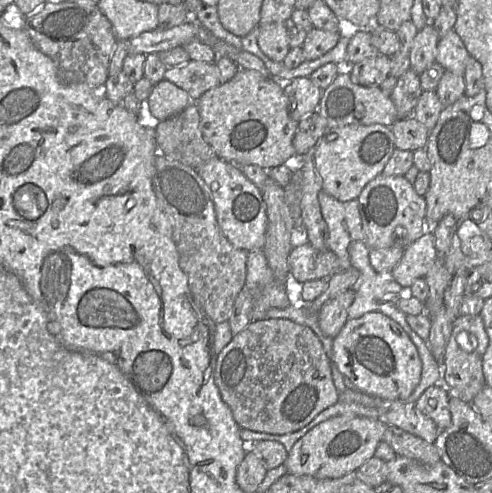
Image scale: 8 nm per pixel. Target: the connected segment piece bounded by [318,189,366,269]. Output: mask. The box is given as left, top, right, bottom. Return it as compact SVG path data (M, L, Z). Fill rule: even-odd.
M321 189L318 193L321 212L329 229L328 248L340 261L340 269L351 266L348 248L352 242L365 242L361 229L358 200L341 202Z

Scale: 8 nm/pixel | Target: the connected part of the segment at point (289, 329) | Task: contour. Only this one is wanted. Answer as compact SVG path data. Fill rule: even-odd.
M285 318L252 320L244 330L234 335L231 341L223 348L218 356L216 356L214 380L219 389L222 400L230 408L239 427L255 432L284 435L298 431L308 425L320 412L339 401L339 392L332 379L332 364L323 343L310 327Z

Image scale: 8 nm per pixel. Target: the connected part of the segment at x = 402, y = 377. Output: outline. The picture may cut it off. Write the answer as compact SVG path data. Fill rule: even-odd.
M380 312L348 319L332 341L331 358L355 388L382 400L407 400L421 379L422 361L417 347L398 323Z

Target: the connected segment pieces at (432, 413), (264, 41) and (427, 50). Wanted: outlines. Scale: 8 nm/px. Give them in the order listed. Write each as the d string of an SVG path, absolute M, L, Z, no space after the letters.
M441 383L427 388L415 404L419 411L437 424L439 430L443 430L452 421L449 397L450 392Z
M259 23L257 30L258 45L262 52L270 59L282 62L290 50L288 43L288 23Z
M433 23L419 30L414 38L410 52L410 69L420 75L436 62L439 35Z

